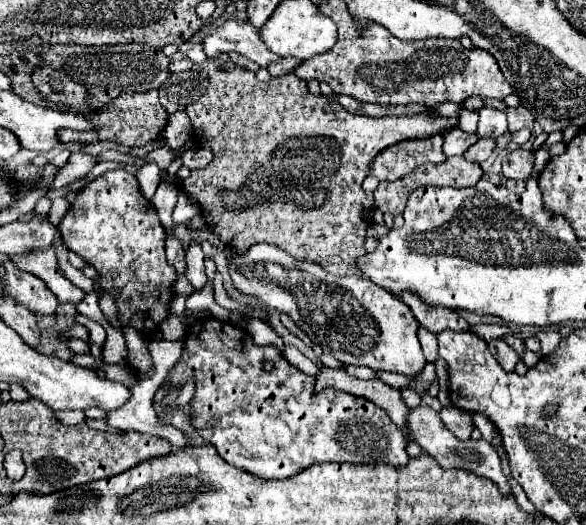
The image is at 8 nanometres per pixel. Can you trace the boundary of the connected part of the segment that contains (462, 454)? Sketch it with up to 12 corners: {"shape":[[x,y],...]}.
{"shape":[[429,406],[409,408],[407,434],[441,468],[463,468],[511,494],[487,440],[457,440]]}

